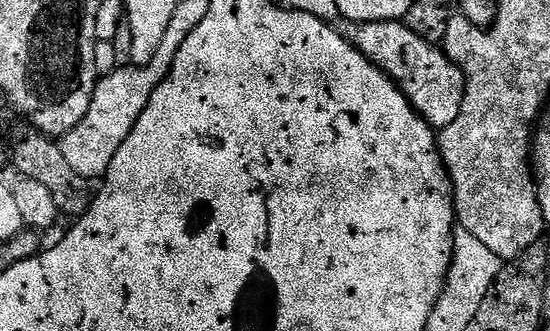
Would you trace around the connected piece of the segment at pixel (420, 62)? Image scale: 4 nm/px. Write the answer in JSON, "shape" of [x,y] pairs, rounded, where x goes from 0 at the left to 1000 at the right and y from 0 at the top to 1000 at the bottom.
{"shape":[[[673,63],[645,73],[640,133],[691,215],[700,215],[740,293],[745,317],[787,390],[805,390],[833,366],[844,302],[844,224],[795,133],[744,88],[740,66]]]}

